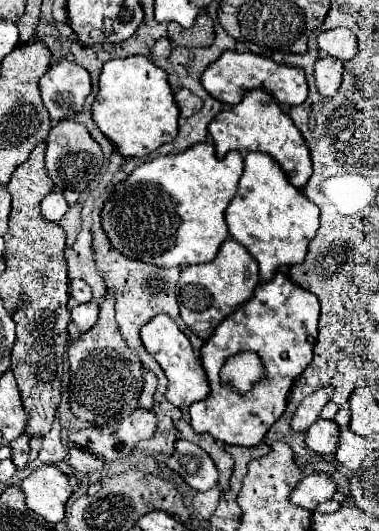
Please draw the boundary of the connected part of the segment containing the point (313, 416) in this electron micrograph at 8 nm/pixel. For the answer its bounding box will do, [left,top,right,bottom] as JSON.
[292,385,334,431]

